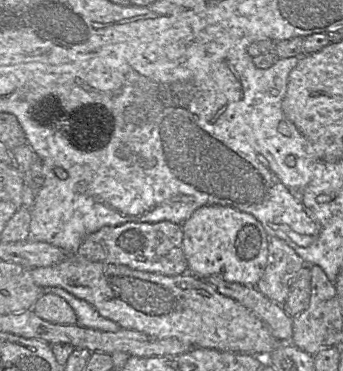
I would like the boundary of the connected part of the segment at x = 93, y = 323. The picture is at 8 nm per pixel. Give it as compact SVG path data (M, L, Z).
M47 287L41 289L41 295L55 294L63 298L74 310L77 316L77 325L104 332L117 332L121 328L117 323L101 316L98 311L82 299L78 299L60 287Z

